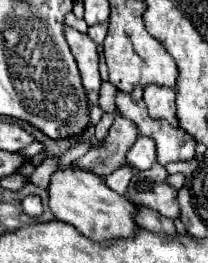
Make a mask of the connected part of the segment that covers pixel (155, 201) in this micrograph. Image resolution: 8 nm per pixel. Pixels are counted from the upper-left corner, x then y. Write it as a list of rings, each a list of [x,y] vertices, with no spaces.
[[[158,162],[144,172],[134,172],[126,190],[126,198],[136,206],[146,206],[162,216],[178,218],[180,208],[176,204],[176,188],[168,184],[168,172]]]

